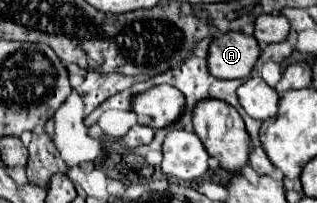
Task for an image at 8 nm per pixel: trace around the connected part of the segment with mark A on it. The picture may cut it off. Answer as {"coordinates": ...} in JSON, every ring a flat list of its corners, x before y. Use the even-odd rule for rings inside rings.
{"coordinates":[[228,31,214,37,208,49,208,71,218,79,244,79,260,57,258,41,250,35]]}

